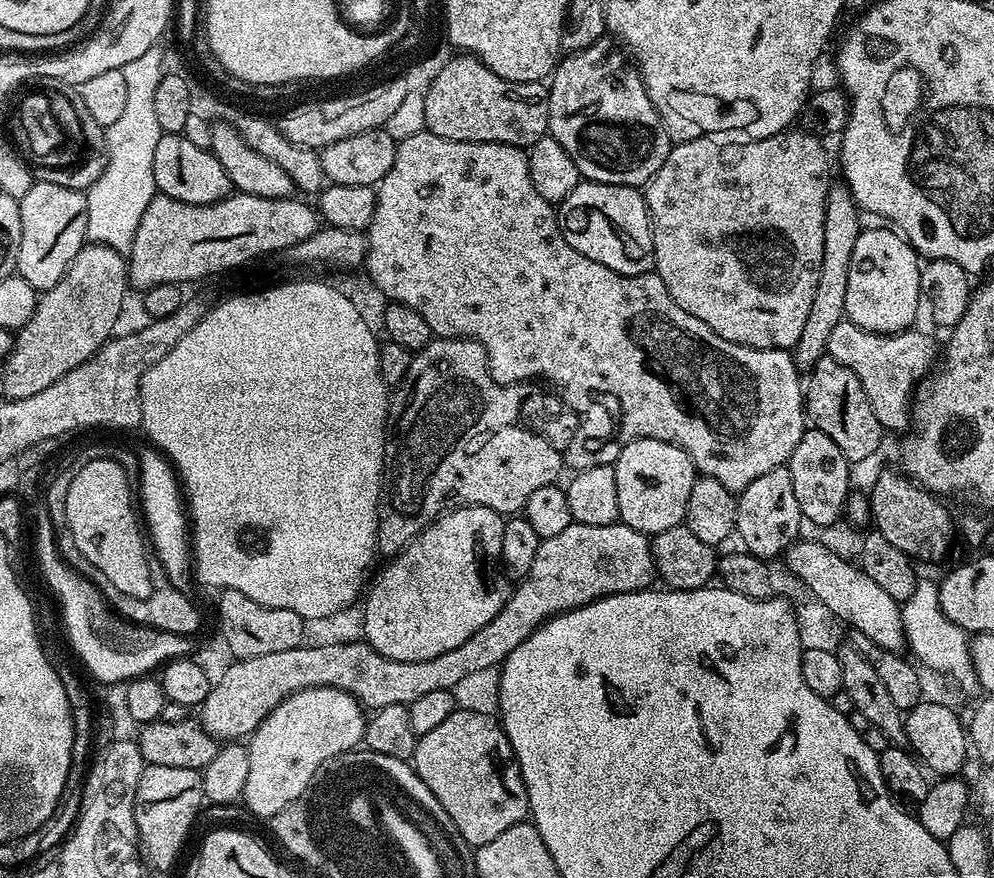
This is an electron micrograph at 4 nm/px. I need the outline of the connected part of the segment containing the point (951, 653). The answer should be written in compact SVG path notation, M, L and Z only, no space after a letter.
M921 579L916 585L914 594L910 594L910 598L906 598L900 604L900 617L907 647L909 649L912 647L911 655L925 669L933 668L944 676L952 676L953 682L961 684L964 688L977 687L976 666L972 662L969 633L954 626L954 622L950 622L950 618L942 614L940 592L935 583L931 584L930 581Z

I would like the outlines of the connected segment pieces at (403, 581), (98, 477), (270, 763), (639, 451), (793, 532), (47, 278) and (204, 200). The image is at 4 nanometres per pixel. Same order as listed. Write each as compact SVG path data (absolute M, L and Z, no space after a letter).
M467 504L465 508L453 508L427 524L401 552L387 561L388 565L373 580L371 577L362 596L366 643L394 662L426 662L438 658L438 654L446 654L446 650L462 646L470 634L478 634L478 630L502 610L506 599L505 581L498 567L504 521L501 513L486 506Z
M92 460L70 482L66 495L66 522L86 562L94 562L122 594L146 598L154 587L154 568L148 565L150 552L148 548L144 549L146 536L137 505L132 505L132 496L134 500L133 481L118 461Z
M307 688L290 694L281 704L274 706L274 710L270 710L268 717L261 721L247 741L250 774L246 777L242 804L254 815L263 818L278 814L282 806L290 805L310 786L320 764L336 755L353 751L363 741L365 723L365 709L349 692L337 688Z
M654 438L631 440L618 454L614 482L618 482L619 523L651 538L684 523L686 502L698 475L694 462L678 446Z
M788 467L775 468L762 478L754 478L746 490L739 493L736 501L736 531L743 547L752 556L771 561L771 556L787 553L788 549L801 539L800 524L802 517L798 506L798 497L794 495L794 482L790 482Z
M36 180L25 196L19 197L22 238L16 259L18 274L37 290L54 286L66 274L78 250L84 247L88 231L88 198L81 189L54 186Z
M179 132L162 134L158 138L158 146L154 149L154 182L159 195L178 198L187 204L213 204L225 200L233 191L226 170L222 170L222 162L214 158L212 151L194 146L190 138Z

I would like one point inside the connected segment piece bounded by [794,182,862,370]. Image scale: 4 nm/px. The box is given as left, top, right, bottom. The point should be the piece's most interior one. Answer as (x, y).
(842, 225)

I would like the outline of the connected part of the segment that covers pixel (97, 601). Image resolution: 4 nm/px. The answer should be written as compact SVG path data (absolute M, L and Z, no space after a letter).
M54 537L51 540L34 540L34 552L44 552L42 568L48 568L48 576L52 576L52 582L47 586L51 595L53 593L60 599L58 608L62 613L62 628L66 633L67 643L75 659L80 659L88 667L89 674L97 682L106 685L134 680L137 676L159 669L167 661L179 660L189 655L189 637L125 620L113 611L104 595L85 576L76 572L64 572L64 568L56 564L58 556L52 556L52 546L55 543Z

